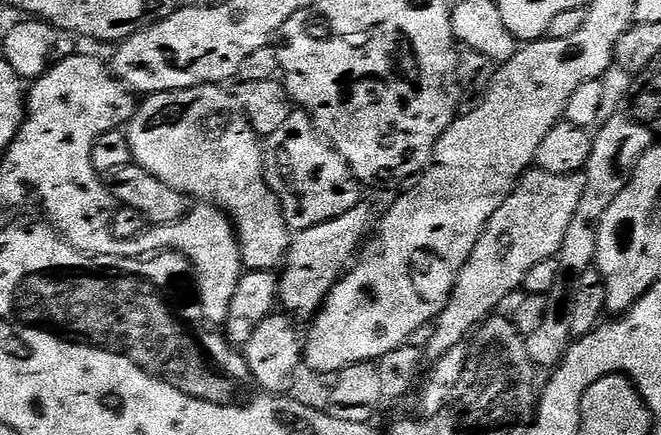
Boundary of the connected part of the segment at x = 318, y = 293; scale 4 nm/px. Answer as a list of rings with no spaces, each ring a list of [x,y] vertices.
[[[361,202],[355,208],[346,210],[346,214],[338,218],[322,222],[318,226],[310,226],[291,237],[288,255],[282,261],[284,273],[281,271],[278,276],[278,304],[289,317],[311,318],[320,311],[324,299],[328,297],[332,287],[340,281],[350,261],[357,255],[358,249],[369,235],[368,223],[371,222],[372,216],[368,213],[366,204]]]

